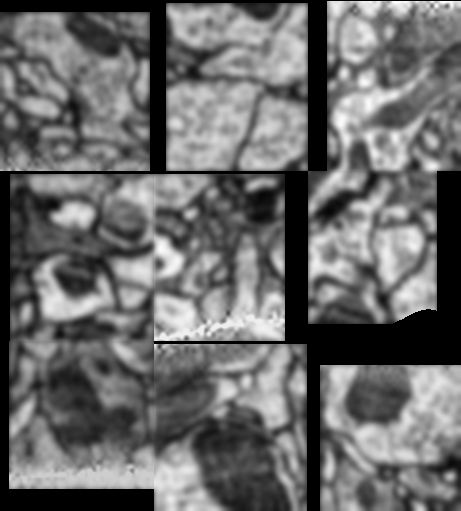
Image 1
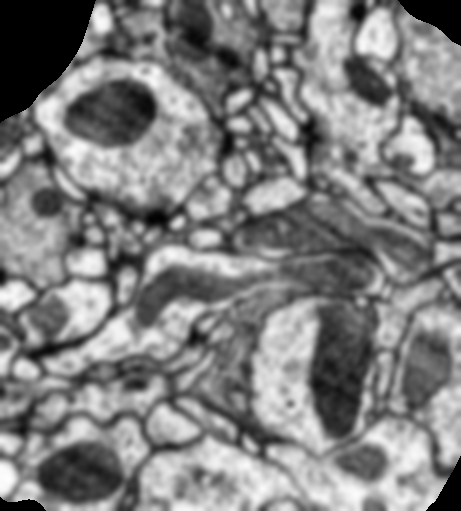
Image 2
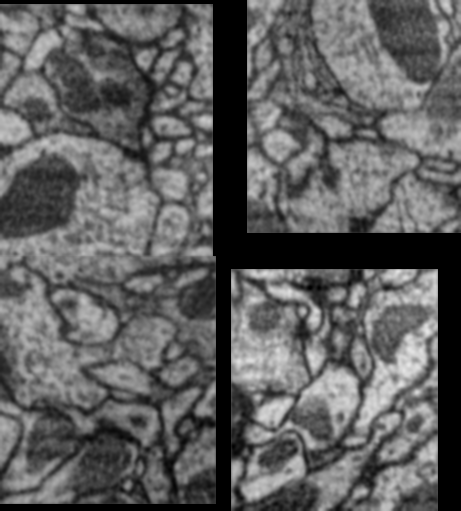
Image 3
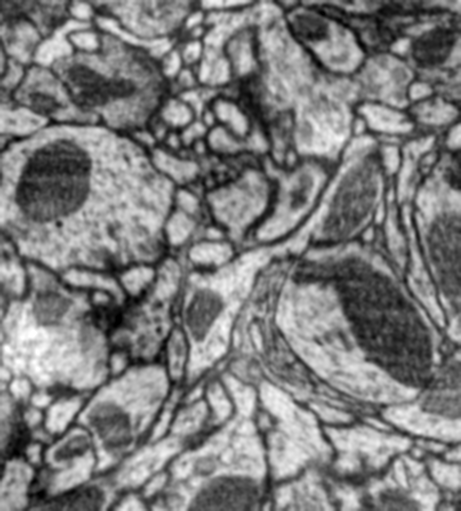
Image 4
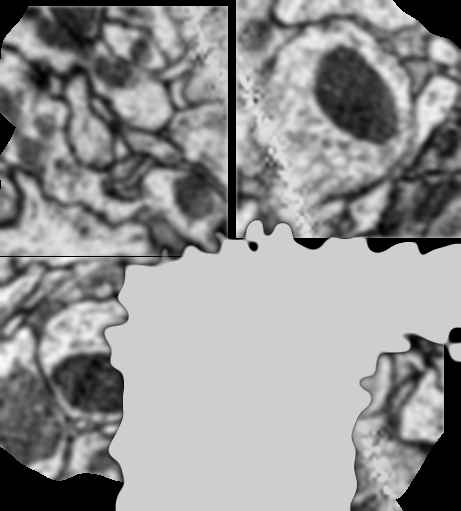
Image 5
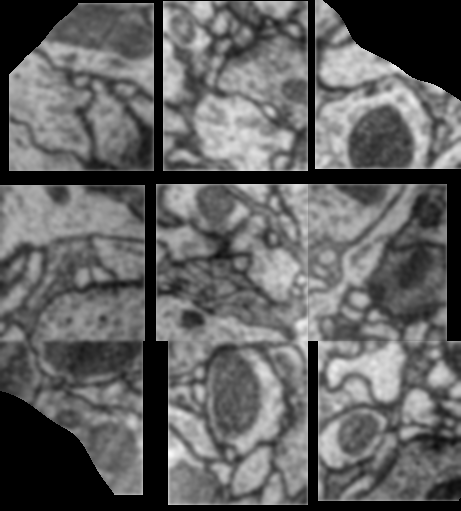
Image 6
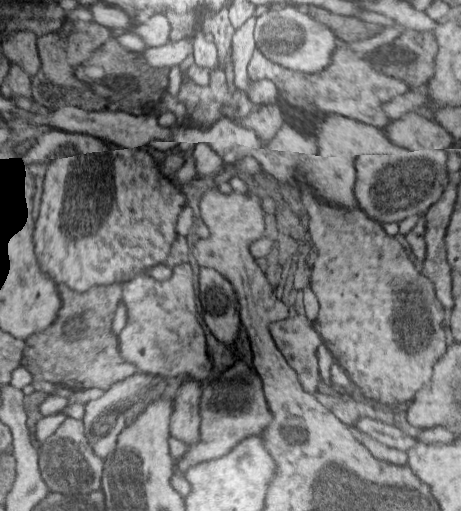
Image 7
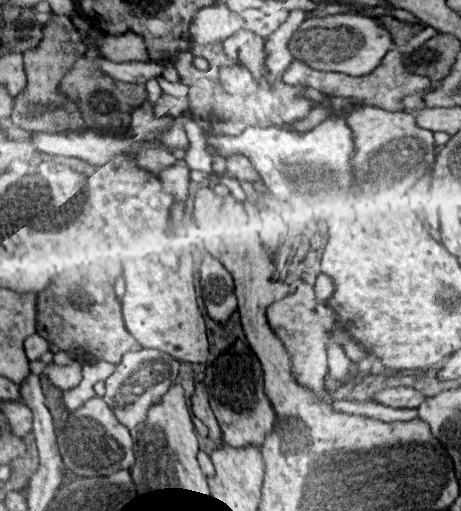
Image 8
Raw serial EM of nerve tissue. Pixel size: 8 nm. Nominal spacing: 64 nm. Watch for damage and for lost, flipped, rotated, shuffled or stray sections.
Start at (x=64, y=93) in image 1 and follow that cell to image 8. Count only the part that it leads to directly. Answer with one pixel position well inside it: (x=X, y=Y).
(x=127, y=73)

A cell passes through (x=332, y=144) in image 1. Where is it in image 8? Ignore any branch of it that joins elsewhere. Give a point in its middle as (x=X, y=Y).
(x=200, y=403)

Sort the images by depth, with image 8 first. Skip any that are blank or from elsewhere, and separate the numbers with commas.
8, 7, 6, 5, 4, 3, 2, 1

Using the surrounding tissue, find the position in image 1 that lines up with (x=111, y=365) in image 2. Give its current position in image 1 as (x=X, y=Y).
(x=318, y=213)

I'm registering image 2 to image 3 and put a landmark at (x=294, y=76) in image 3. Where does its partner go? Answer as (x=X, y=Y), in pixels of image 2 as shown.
(x=217, y=365)

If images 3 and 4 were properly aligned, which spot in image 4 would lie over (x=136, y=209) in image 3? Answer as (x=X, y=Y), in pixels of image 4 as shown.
(x=147, y=190)

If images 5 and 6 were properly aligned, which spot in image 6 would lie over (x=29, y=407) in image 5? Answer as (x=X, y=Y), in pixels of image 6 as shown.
(x=12, y=358)

